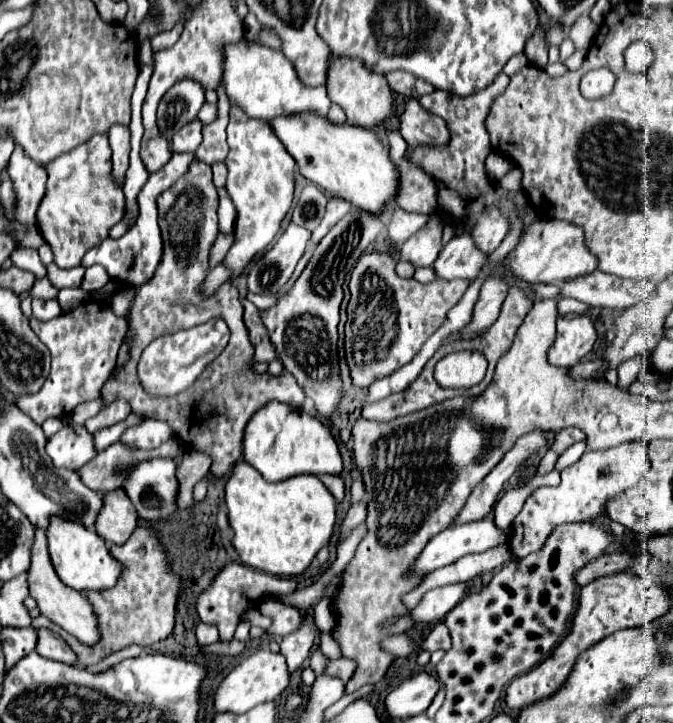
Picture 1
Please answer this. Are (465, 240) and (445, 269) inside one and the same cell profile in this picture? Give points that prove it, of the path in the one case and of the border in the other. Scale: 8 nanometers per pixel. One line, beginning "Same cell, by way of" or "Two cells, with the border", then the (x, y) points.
Same cell, by way of (446, 269)

